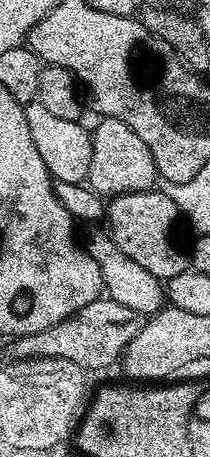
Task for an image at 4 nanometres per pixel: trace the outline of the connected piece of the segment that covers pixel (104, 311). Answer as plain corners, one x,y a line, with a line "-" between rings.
97,299
82,307
72,316
46,327
46,331
38,331
23,337
24,345
36,345
36,357
53,357
54,359
70,359
70,363
78,363
78,367
95,371
104,369
121,360
124,348
134,339
141,327
137,314
122,307
122,303
114,303
107,299

